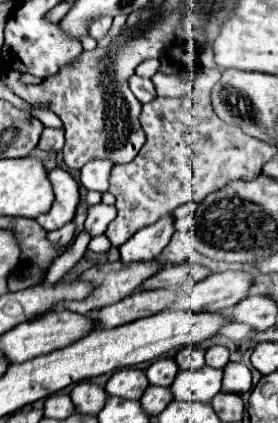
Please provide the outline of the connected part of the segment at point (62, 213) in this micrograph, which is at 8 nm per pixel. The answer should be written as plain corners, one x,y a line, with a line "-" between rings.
56,167
56,169
48,171
48,179
54,187
56,199
54,199
50,211
38,215
36,221
46,231
54,231
54,229
62,227
74,219
74,211
76,211
76,205
80,201
80,195
78,195
78,183
74,181
74,177
68,171

